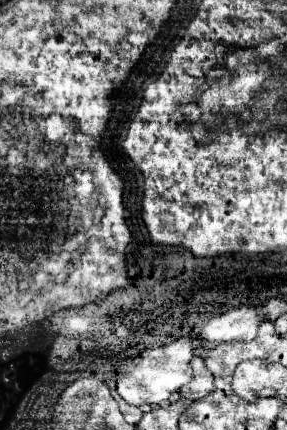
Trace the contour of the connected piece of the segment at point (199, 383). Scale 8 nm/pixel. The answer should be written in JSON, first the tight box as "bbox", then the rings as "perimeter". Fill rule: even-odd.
{"bbox":[179,358,215,400],"perimeter":[[[193,358],[193,360],[191,360],[191,368],[193,368],[195,376],[193,376],[191,384],[183,386],[179,392],[181,392],[183,398],[199,400],[199,398],[203,398],[205,394],[209,394],[209,392],[215,390],[215,388],[213,388],[215,382],[213,382],[213,374],[211,374],[209,368],[205,366],[203,358]]]}

